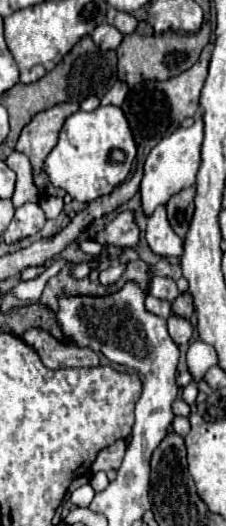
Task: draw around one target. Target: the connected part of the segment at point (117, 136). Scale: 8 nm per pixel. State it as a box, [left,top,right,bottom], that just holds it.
[46,107,136,203]

